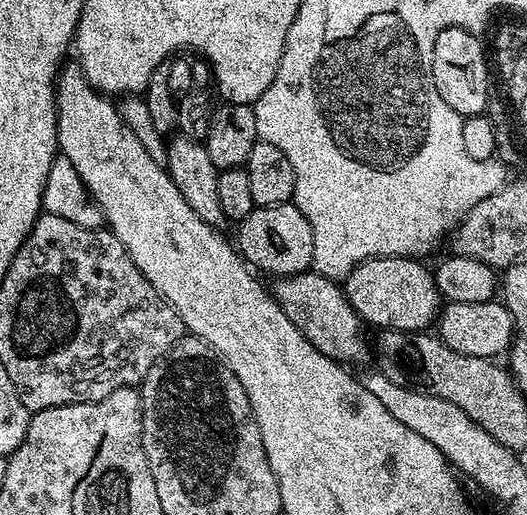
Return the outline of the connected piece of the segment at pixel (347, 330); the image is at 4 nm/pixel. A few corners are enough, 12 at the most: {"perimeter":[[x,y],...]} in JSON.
{"perimeter":[[314,269],[274,280],[273,298],[325,357],[368,354],[365,324]]}

